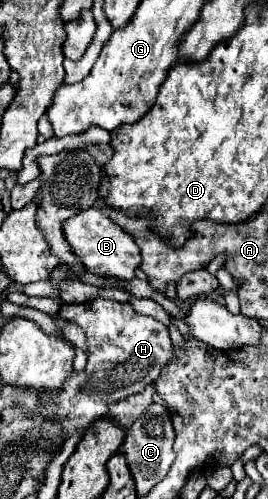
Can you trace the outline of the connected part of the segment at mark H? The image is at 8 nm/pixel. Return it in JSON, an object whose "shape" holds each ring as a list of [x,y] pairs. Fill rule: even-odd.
{"shape":[[[93,299],[87,303],[61,305],[59,315],[85,331],[89,347],[85,375],[73,373],[71,379],[67,379],[63,393],[53,397],[57,411],[63,417],[63,433],[65,437],[71,437],[87,429],[95,419],[105,417],[111,403],[139,393],[153,383],[165,363],[171,363],[173,345],[163,323],[153,317],[137,315],[129,303],[121,305],[107,299]]]}

